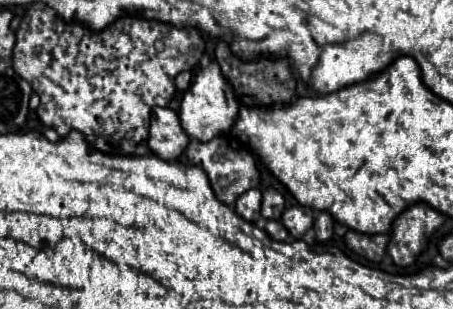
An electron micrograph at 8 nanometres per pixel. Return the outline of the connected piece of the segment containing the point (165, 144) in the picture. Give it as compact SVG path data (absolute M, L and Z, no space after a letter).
M154 108L152 124L150 124L150 138L148 138L150 150L158 158L174 162L186 150L188 142L190 138L180 126L178 114L170 108Z

